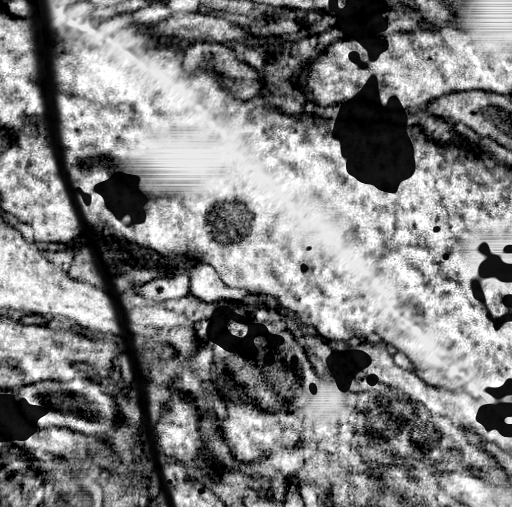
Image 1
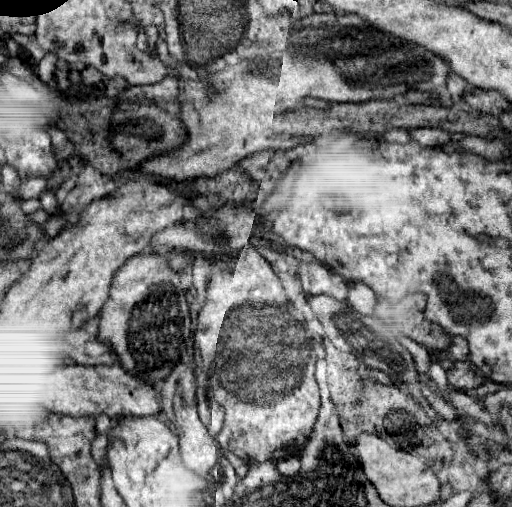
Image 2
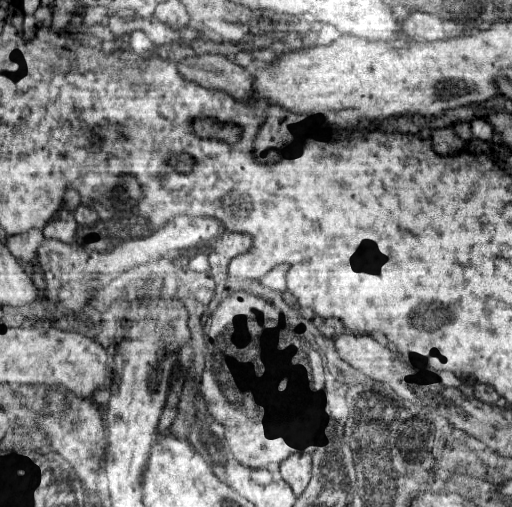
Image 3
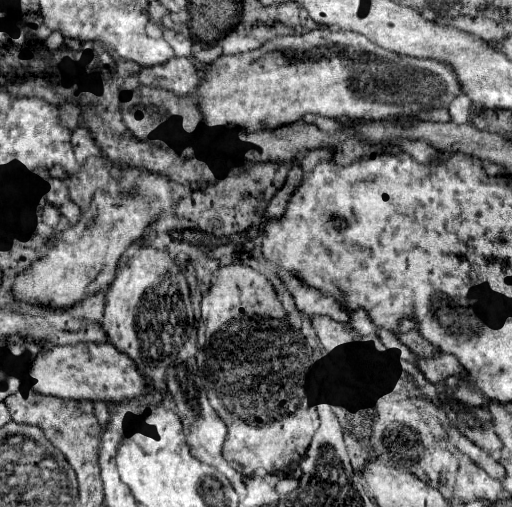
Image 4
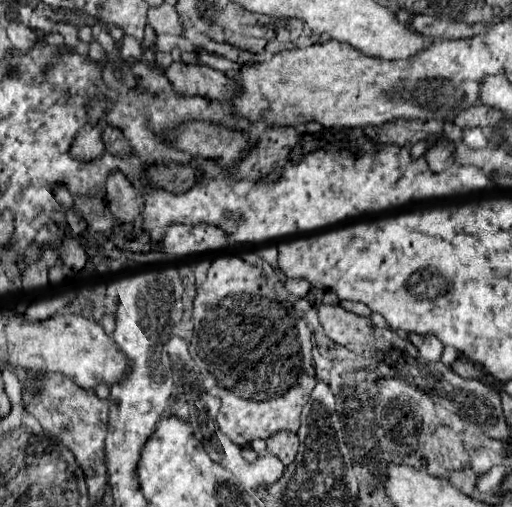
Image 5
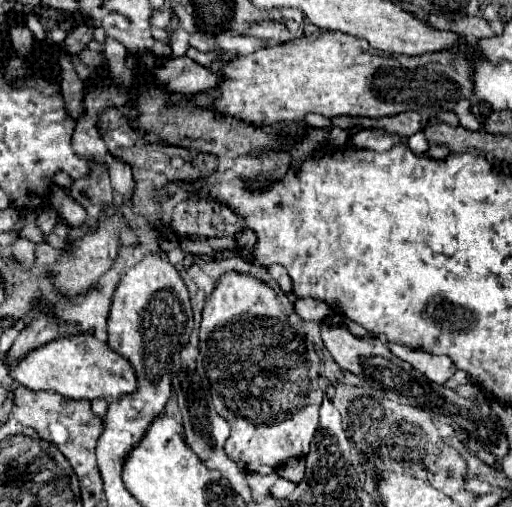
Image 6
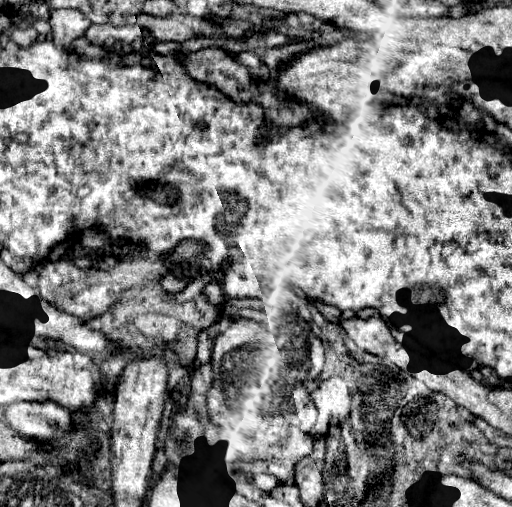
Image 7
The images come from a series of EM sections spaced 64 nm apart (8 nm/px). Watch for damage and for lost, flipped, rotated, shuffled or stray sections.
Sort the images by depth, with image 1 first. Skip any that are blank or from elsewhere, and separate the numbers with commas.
1, 7, 3, 5, 6, 4, 2

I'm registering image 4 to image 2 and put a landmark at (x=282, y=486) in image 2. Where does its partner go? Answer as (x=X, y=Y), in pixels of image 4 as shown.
(x=279, y=503)

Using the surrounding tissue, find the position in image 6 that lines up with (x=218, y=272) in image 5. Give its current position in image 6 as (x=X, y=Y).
(x=228, y=297)

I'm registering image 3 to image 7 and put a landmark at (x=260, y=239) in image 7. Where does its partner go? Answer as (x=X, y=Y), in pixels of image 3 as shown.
(x=267, y=240)

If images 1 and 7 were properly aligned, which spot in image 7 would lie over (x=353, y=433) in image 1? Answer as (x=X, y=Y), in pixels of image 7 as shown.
(x=357, y=405)

